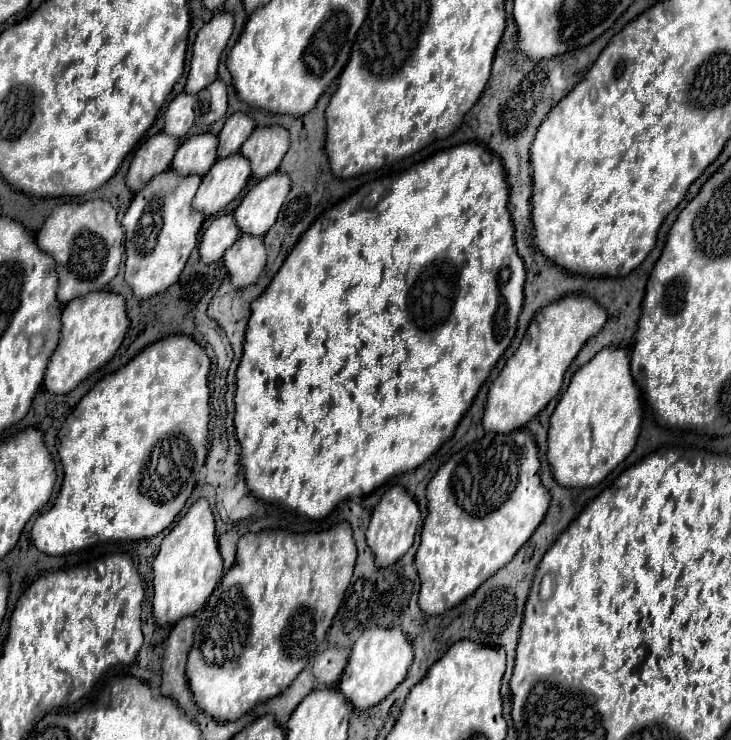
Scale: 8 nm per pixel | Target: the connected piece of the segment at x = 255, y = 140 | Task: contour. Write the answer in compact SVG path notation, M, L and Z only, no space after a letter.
M257 126L241 146L241 154L251 162L257 180L275 172L289 148L289 132L283 126Z

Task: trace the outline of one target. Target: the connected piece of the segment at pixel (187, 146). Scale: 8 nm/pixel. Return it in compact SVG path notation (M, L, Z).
M211 132L195 134L187 138L173 158L173 170L177 174L203 176L217 160L217 136Z

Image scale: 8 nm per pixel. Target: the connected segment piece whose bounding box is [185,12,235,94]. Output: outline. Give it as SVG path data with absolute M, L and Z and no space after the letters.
M217 12L197 34L193 42L193 60L185 84L185 92L197 94L217 78L217 66L221 52L225 50L229 36L233 34L233 14Z

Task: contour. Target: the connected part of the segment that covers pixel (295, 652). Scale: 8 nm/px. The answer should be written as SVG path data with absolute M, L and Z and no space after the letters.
M339 522L321 534L295 534L289 530L245 534L237 544L233 568L209 596L195 630L195 644L187 662L187 678L195 704L215 720L229 722L241 718L257 702L281 694L325 640L351 582L355 558L357 548L349 522Z

